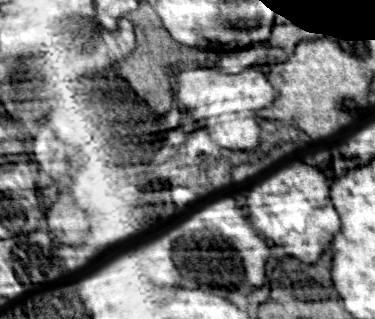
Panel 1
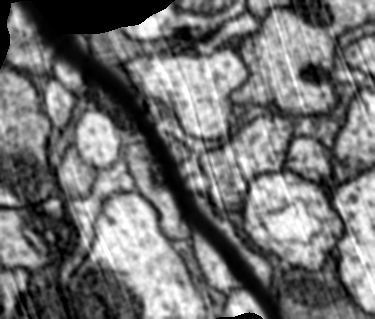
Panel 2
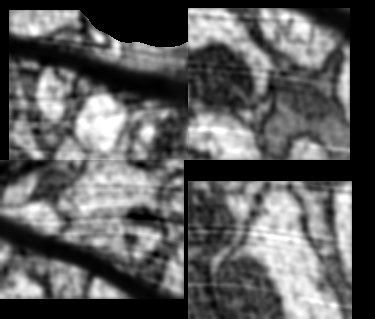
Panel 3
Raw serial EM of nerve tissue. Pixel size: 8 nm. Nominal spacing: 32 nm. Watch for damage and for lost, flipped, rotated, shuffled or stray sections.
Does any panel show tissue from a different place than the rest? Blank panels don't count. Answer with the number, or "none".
none

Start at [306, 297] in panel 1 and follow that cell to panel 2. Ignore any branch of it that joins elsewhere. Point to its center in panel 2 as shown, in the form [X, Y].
[312, 297]

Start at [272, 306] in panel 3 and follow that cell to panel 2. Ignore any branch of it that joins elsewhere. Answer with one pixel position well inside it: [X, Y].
[132, 283]

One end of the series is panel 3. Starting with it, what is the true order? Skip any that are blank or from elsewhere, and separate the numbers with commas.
3, 1, 2

